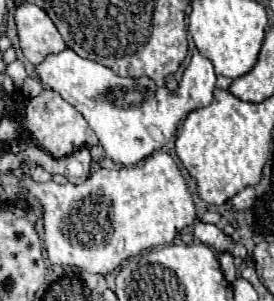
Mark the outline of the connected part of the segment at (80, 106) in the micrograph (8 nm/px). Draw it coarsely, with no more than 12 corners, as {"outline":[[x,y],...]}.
{"outline":[[72,49],[36,71],[84,115],[106,157],[136,165],[212,103],[194,51],[176,95]]}

